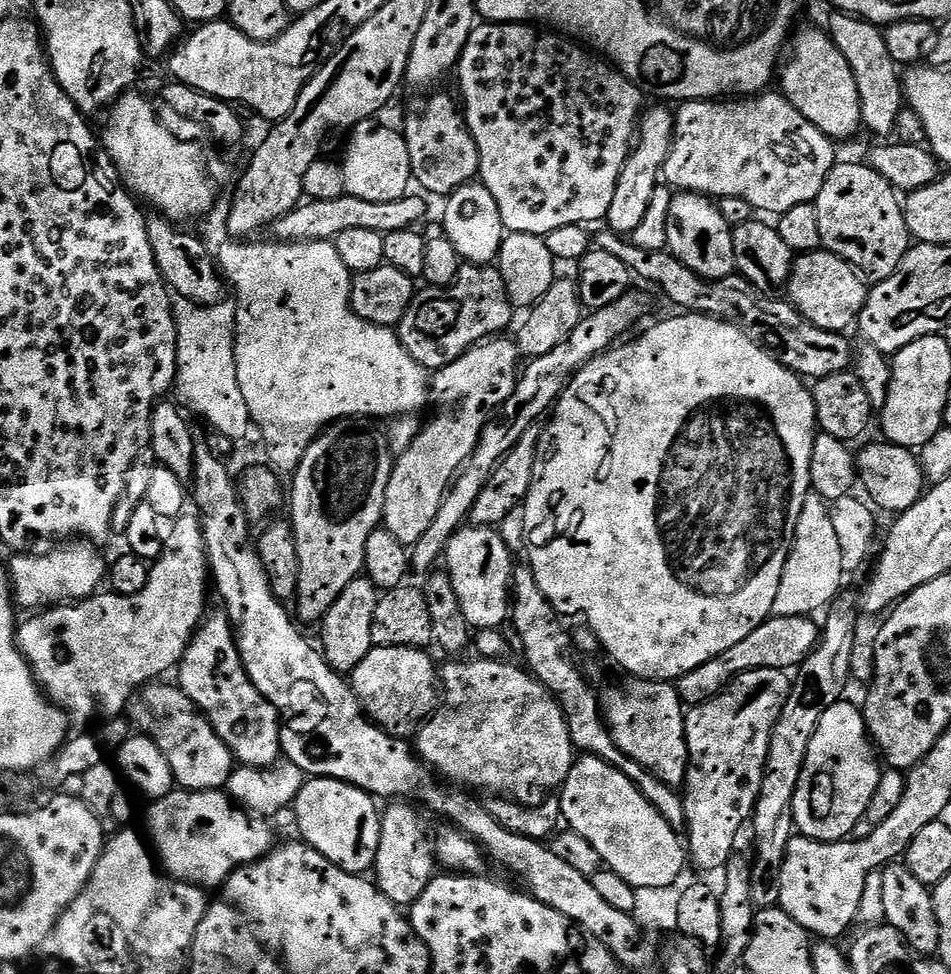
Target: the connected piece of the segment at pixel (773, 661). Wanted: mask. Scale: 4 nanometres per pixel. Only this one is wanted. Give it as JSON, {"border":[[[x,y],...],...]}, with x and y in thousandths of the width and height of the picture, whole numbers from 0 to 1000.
{"border":[[[812,632],[798,641],[792,649],[776,663],[768,663],[755,676],[747,676],[734,688],[726,688],[726,692],[715,695],[710,699],[712,710],[720,724],[731,725],[740,723],[756,715],[774,695],[789,688],[798,686],[823,686],[825,688],[840,687],[845,681],[845,677],[858,666],[858,661],[862,657],[863,646],[859,638],[849,632]]]}

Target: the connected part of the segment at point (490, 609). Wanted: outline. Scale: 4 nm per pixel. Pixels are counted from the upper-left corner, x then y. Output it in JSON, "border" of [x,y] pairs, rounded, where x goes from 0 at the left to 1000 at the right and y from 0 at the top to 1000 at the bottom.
{"border":[[[489,540],[473,552],[471,565],[467,568],[466,578],[473,598],[477,602],[477,610],[482,610],[482,622],[486,622],[486,630],[490,630],[490,639],[497,647],[531,644],[536,637],[536,601],[539,599],[540,569],[533,563],[525,545],[517,540]]]}

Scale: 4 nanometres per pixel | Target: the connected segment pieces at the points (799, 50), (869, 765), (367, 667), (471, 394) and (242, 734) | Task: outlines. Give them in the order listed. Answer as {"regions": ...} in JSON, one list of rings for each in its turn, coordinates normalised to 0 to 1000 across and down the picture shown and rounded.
{"regions":[[[[870,32],[843,34],[837,41],[837,54],[833,63],[826,66],[819,79],[824,89],[822,98],[841,114],[843,121],[860,129],[860,133],[864,133],[864,138],[876,146],[892,144],[900,134],[905,134],[904,102],[898,76]]],[[[884,717],[877,725],[873,725],[873,729],[869,729],[869,733],[864,733],[864,741],[860,741],[860,749],[856,754],[856,758],[852,762],[852,770],[848,774],[848,782],[843,791],[843,799],[839,803],[839,811],[835,815],[835,823],[833,824],[833,840],[836,846],[836,853],[843,858],[850,858],[853,862],[891,862],[897,857],[896,854],[907,843],[913,836],[913,829],[919,819],[919,813],[923,811],[923,803],[925,802],[925,794],[927,792],[926,781],[923,779],[922,769],[919,767],[919,761],[913,755],[913,742],[909,739],[909,732],[903,726],[900,727],[896,723],[891,723],[891,718]]],[[[393,663],[368,691],[370,707],[387,738],[417,758],[432,757],[461,726],[461,682],[450,671],[440,665]]],[[[517,347],[512,351],[506,351],[495,357],[486,368],[473,372],[468,378],[462,379],[452,390],[452,411],[458,415],[458,424],[451,435],[447,434],[438,445],[429,461],[422,463],[415,469],[410,495],[406,499],[406,515],[404,516],[404,532],[402,541],[419,556],[426,561],[432,561],[452,544],[456,532],[461,532],[461,524],[467,514],[467,508],[474,502],[477,494],[484,488],[484,484],[496,463],[503,458],[503,450],[514,431],[526,422],[526,419],[536,409],[543,399],[545,383],[549,378],[547,358],[534,347]]],[[[220,631],[202,654],[187,683],[187,705],[215,732],[219,743],[238,762],[245,777],[258,789],[289,789],[297,780],[294,734],[285,721],[263,700],[239,631]]]]}

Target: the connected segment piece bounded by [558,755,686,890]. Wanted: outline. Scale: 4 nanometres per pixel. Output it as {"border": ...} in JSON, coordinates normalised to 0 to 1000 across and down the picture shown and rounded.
{"border":[[[611,775],[603,783],[592,809],[588,810],[589,837],[592,845],[629,873],[632,884],[654,900],[662,910],[670,912],[706,913],[721,887],[721,871],[716,859],[675,816],[669,805],[651,790],[627,776]]]}

